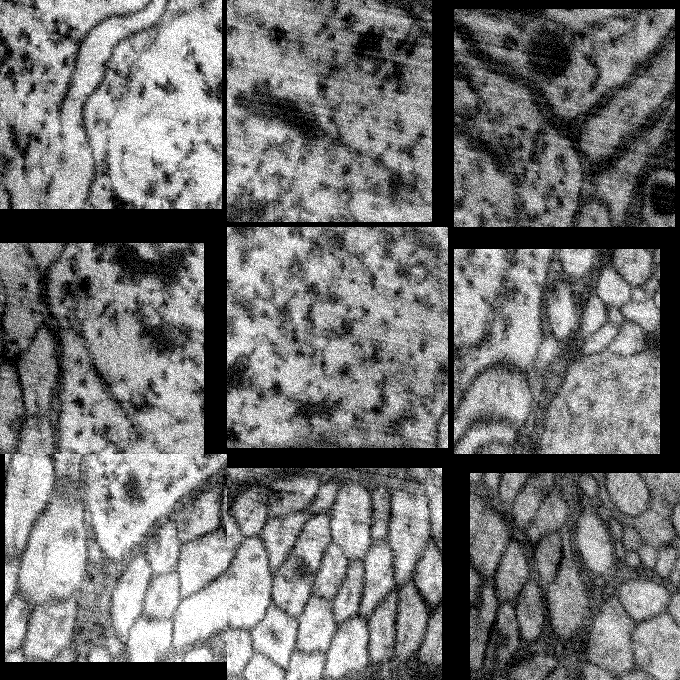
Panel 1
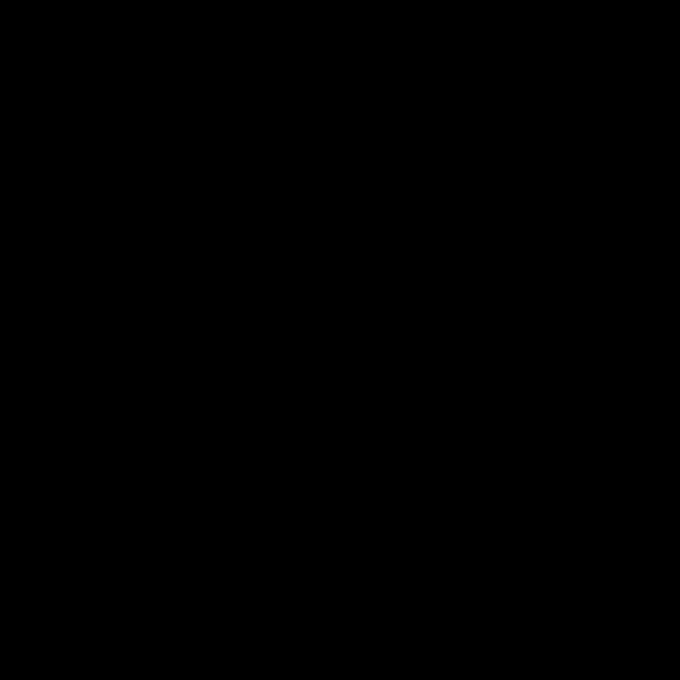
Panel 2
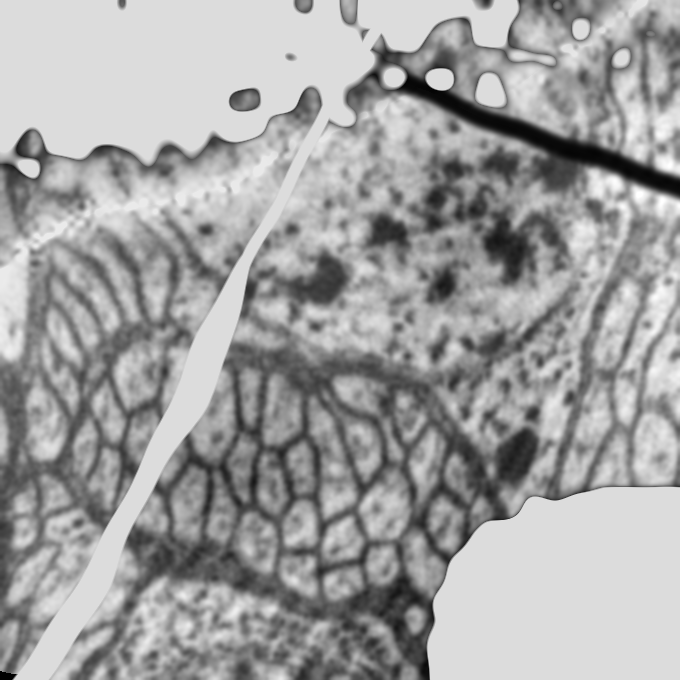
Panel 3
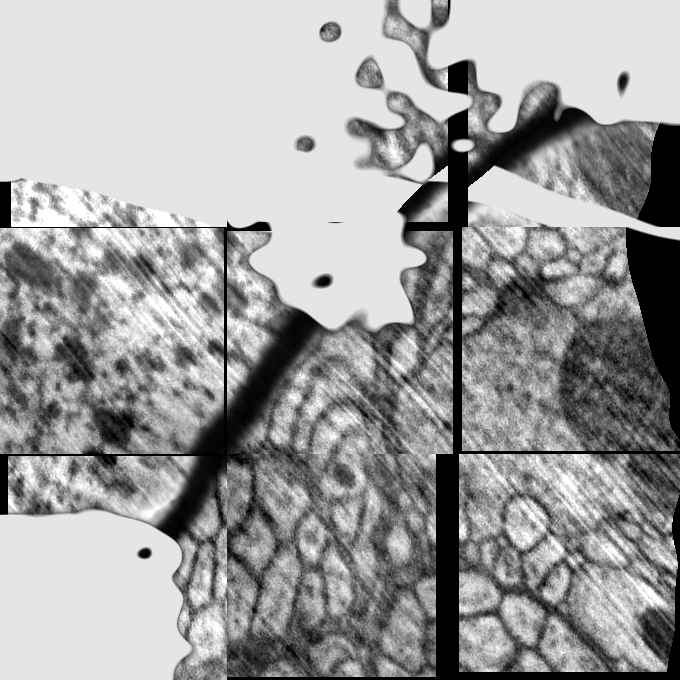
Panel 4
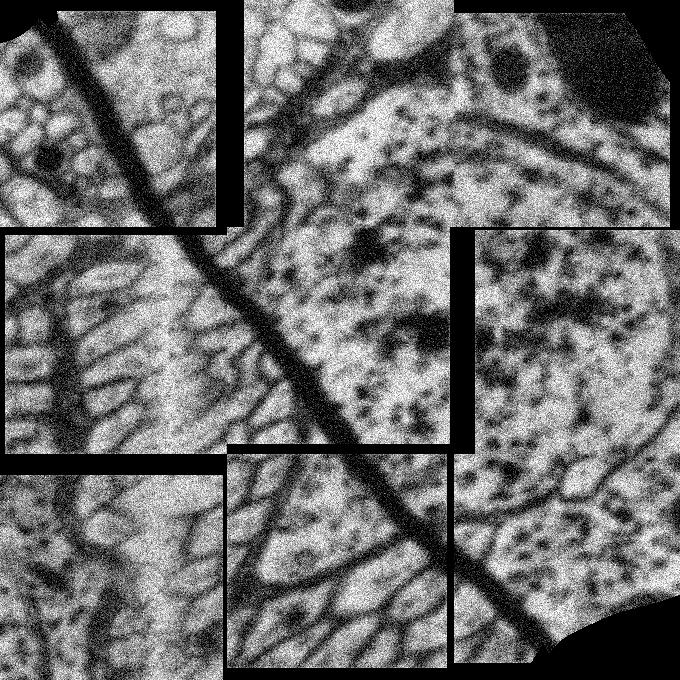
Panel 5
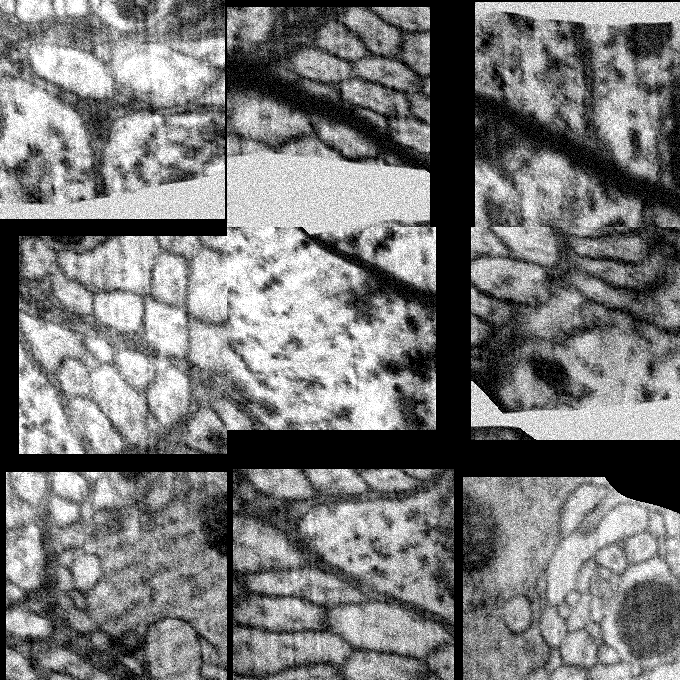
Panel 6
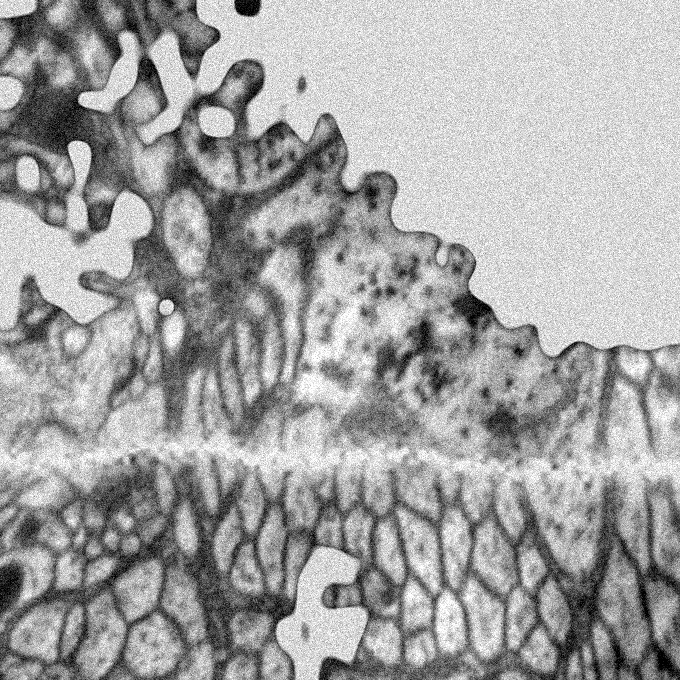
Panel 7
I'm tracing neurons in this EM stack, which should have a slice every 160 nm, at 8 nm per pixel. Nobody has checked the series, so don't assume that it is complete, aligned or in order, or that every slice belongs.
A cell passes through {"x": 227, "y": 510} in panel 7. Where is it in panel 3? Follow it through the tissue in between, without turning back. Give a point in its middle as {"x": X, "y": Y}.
{"x": 86, "y": 438}

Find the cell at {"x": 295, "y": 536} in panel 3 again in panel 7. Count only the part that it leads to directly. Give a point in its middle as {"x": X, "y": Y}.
{"x": 380, "y": 598}

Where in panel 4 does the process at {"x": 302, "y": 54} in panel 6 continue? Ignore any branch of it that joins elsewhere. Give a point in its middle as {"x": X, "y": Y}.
{"x": 205, "y": 641}

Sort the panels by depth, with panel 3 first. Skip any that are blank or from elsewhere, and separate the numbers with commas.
3, 1, 4, 5, 6, 7

